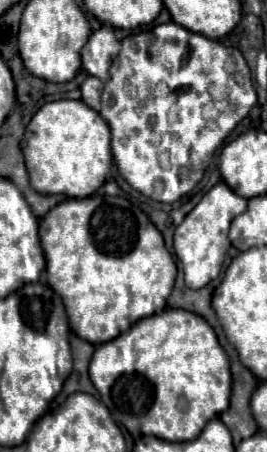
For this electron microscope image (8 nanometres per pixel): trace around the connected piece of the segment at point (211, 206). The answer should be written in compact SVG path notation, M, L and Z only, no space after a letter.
M219 182L201 198L201 202L175 228L175 254L183 266L185 284L189 288L203 288L205 284L209 284L219 276L223 258L229 248L229 240L227 240L229 224L235 216L243 214L245 210L247 210L247 200L235 194L233 190L229 190L225 182Z

